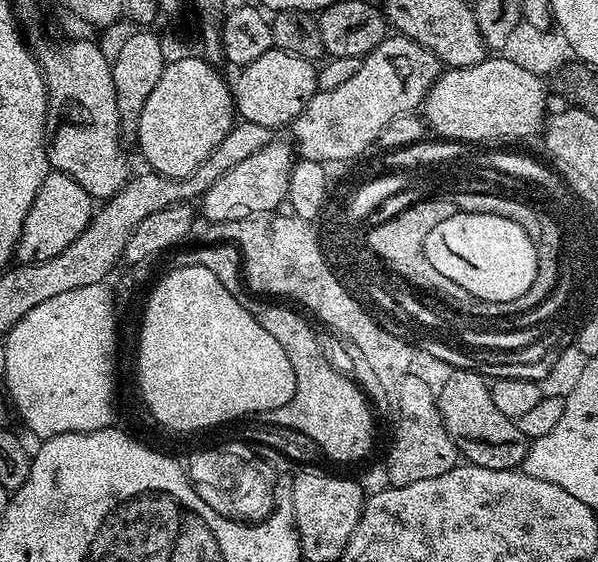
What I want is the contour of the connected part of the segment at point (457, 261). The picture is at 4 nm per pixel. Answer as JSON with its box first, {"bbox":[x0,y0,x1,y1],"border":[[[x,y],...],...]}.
{"bbox":[424,211,538,303],"border":[[[495,211],[458,212],[443,220],[426,235],[424,251],[434,271],[464,287],[477,302],[507,303],[526,295],[538,267],[537,242],[518,223]]]}

